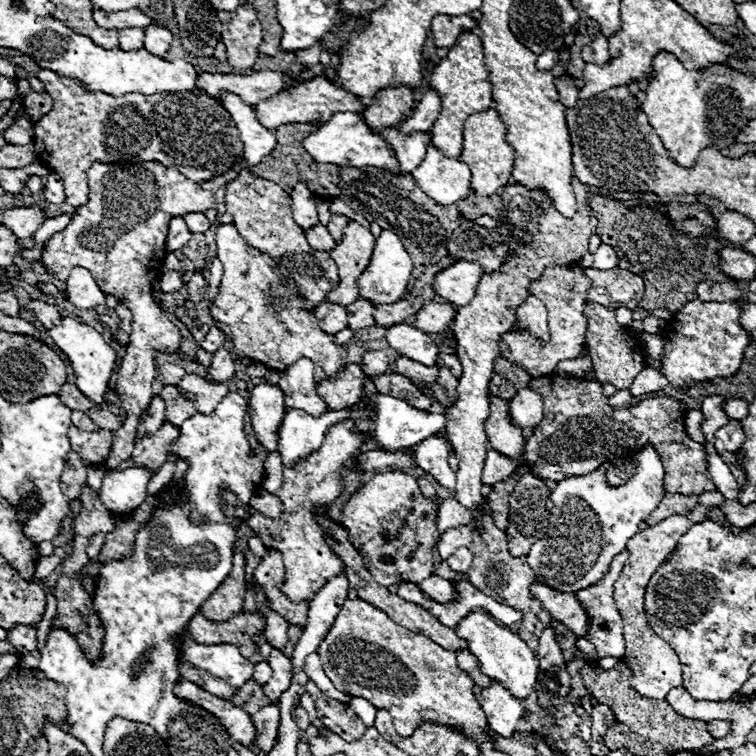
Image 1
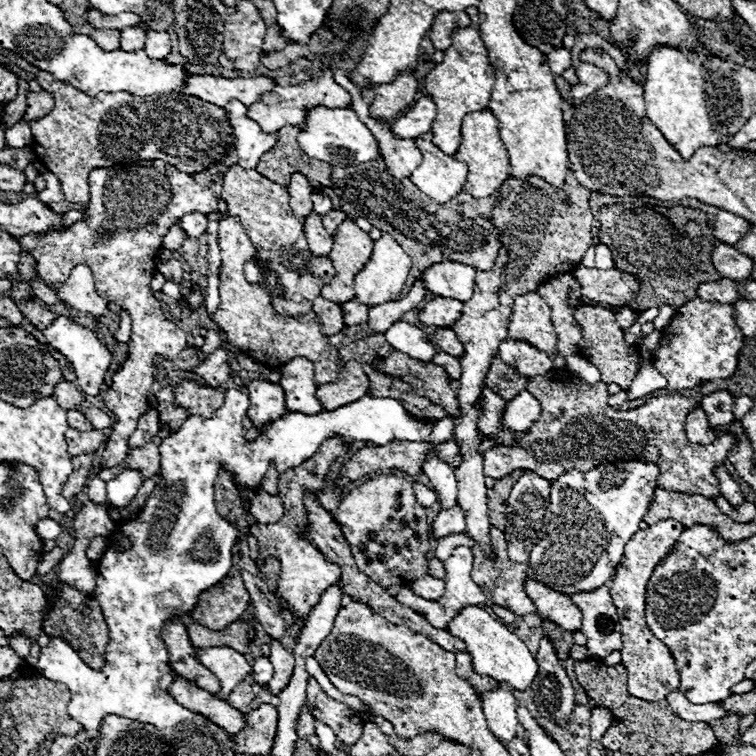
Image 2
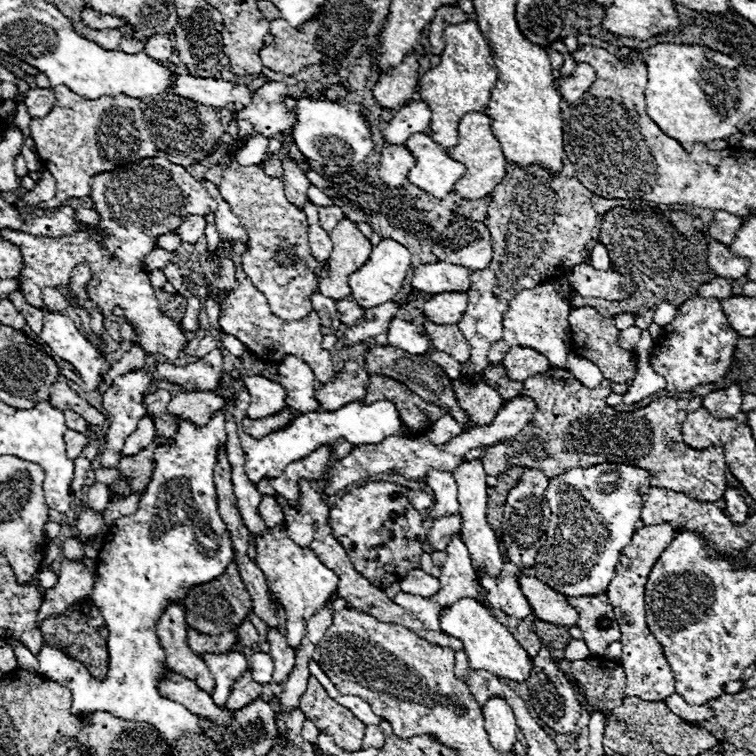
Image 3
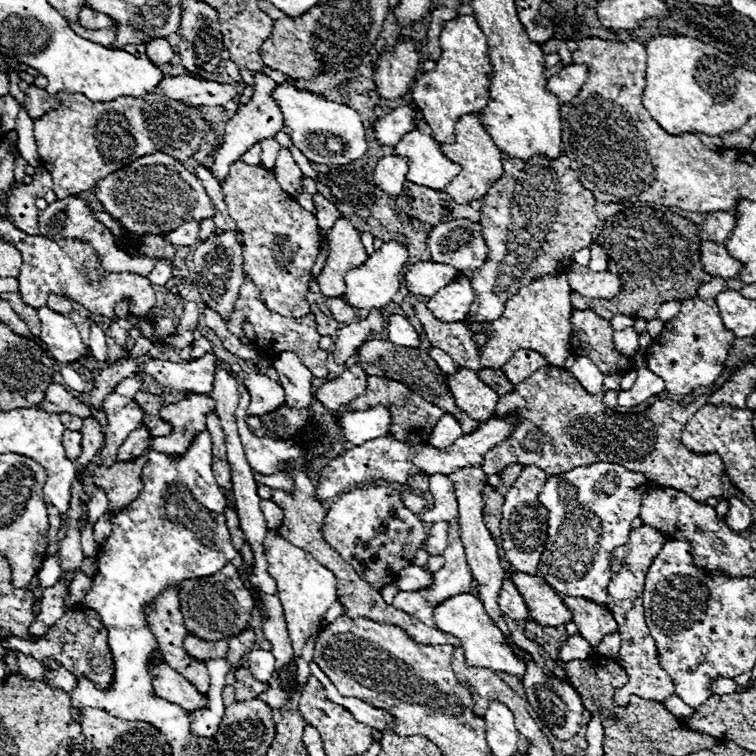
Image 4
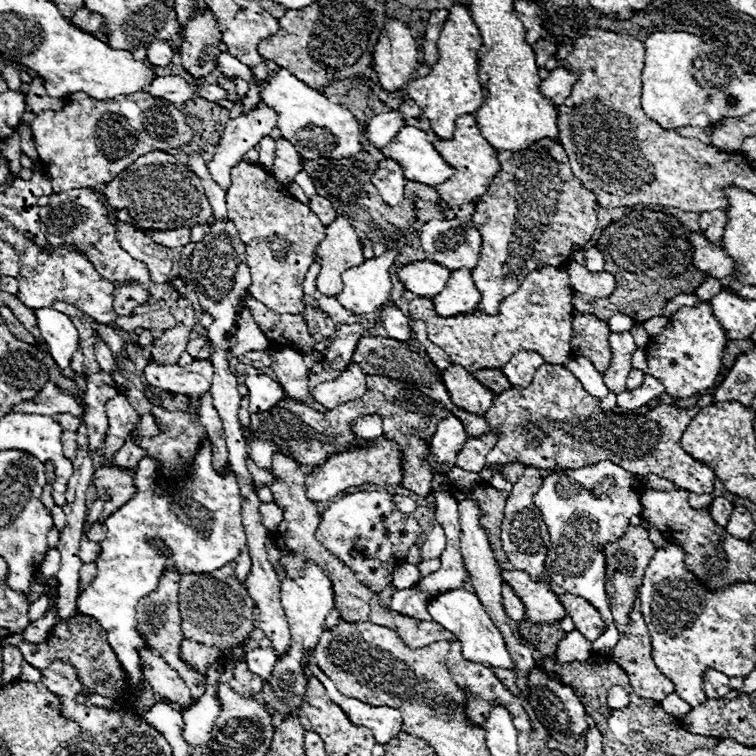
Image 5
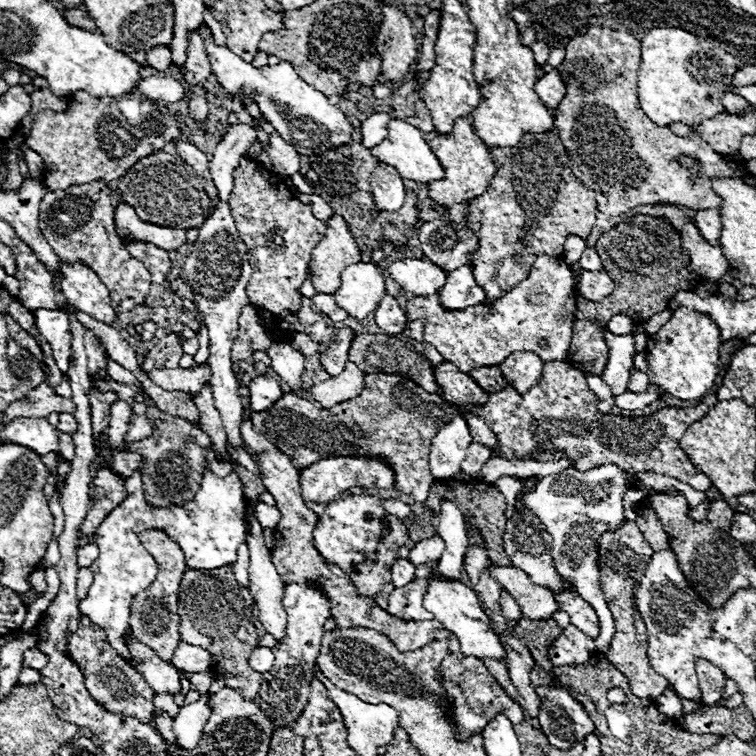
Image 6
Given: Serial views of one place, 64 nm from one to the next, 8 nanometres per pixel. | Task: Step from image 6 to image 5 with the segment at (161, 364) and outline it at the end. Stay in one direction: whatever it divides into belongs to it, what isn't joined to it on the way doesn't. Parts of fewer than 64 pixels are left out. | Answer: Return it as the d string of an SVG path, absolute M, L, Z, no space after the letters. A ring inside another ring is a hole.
M188 306L184 322L178 328L166 330L158 340L154 340L150 360L156 360L158 364L178 364L178 358L186 350L186 344L190 340L188 334L192 330L192 324L194 324L194 310Z

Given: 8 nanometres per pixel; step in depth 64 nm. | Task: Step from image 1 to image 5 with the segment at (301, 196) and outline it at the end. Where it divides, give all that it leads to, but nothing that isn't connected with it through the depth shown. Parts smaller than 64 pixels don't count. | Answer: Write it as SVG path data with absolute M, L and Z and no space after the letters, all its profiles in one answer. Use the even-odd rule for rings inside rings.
M278 138L276 140L276 154L274 154L274 168L272 174L274 178L278 178L282 184L288 184L294 180L294 176L300 172L300 154L296 152L296 148L284 140Z

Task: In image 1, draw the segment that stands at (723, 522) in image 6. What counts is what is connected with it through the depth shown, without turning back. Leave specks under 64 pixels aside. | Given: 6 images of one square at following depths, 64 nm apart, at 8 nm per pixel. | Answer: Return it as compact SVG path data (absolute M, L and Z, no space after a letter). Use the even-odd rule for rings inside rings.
M556 372L532 378L528 388L542 396L544 418L526 438L522 458L512 460L498 450L488 452L482 476L484 484L502 482L522 462L532 462L532 466L536 466L536 474L552 482L572 474L584 476L586 472L594 472L594 468L614 458L630 456L650 444L664 464L664 488L667 492L700 496L704 492L716 490L708 476L704 446L690 440L684 430L686 402L662 396L644 400L630 408L614 410L608 406L608 398L602 394L600 382L586 382L582 378L562 376ZM730 420L726 426L722 426L716 432L714 448L716 452L726 452L726 450L738 450L744 444L744 430L740 420Z

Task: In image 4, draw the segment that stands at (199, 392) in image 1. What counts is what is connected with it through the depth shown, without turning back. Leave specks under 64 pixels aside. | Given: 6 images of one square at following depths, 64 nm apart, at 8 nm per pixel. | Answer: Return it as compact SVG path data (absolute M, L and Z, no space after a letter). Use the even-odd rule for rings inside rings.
M190 394L188 398L184 396L176 404L168 404L160 408L160 416L172 426L172 434L152 436L148 440L148 450L164 452L174 458L182 456L190 448L192 440L200 434L200 430L196 430L192 420L200 420L200 422L206 420L206 412L214 408L216 402L206 394Z

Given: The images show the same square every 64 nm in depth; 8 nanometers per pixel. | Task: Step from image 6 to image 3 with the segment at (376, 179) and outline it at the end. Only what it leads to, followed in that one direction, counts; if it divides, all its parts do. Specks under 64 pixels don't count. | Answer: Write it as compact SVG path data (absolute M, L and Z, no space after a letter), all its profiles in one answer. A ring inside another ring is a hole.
M386 144L380 166L378 166L378 176L384 180L386 186L400 188L414 164L416 164L414 156L410 156L410 152L402 148L402 144L400 146Z

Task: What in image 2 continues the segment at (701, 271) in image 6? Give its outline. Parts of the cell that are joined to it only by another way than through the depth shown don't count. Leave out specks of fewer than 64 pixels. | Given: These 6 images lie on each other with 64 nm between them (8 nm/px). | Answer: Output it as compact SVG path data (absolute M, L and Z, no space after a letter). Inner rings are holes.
M722 242L714 244L712 264L722 278L730 278L730 280L750 278L750 272L752 272L752 260L740 254L736 248L726 246Z

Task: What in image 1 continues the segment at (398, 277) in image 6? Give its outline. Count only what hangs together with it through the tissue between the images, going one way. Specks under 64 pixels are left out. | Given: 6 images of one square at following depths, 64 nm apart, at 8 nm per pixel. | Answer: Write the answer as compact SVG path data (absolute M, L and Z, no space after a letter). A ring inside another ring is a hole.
M458 260L434 276L434 292L456 306L466 306L472 300L482 274L484 270L480 264Z

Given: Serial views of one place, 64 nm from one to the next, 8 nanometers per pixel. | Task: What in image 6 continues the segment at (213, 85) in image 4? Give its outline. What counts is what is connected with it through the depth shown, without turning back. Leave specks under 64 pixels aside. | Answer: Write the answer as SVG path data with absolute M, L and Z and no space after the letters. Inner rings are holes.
M148 76L136 84L136 90L144 94L148 100L160 102L178 102L184 98L184 86L174 78L158 78Z

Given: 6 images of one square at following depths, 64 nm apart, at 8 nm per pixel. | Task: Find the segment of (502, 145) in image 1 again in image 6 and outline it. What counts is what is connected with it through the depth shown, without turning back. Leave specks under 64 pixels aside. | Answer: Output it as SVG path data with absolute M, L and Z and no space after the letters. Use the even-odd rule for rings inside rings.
M458 118L454 122L452 134L434 136L430 140L430 148L438 156L442 168L446 168L446 176L442 180L434 180L432 184L428 184L428 196L434 202L438 202L442 206L462 204L462 202L470 200L472 196L480 196L486 192L488 182L496 172L496 166L488 154L488 146L476 136L472 124L466 118Z

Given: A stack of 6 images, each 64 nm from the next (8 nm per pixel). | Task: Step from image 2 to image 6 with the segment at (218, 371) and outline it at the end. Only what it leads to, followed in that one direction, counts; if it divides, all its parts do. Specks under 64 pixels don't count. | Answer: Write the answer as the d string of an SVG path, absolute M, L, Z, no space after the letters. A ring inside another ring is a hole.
M202 364L202 366L196 366L196 368L176 368L176 370L152 370L148 372L148 378L172 392L172 390L182 390L182 392L188 392L188 394L194 394L202 388L202 384L206 380L210 380L212 372L208 368L208 364Z

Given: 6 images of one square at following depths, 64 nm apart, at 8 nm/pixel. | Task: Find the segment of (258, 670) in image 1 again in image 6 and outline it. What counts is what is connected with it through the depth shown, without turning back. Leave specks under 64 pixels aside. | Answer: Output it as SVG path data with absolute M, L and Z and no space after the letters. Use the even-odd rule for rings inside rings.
M258 646L252 654L250 654L250 668L254 668L256 672L264 674L264 672L270 672L270 668L274 666L274 652L270 648L264 648L264 646Z

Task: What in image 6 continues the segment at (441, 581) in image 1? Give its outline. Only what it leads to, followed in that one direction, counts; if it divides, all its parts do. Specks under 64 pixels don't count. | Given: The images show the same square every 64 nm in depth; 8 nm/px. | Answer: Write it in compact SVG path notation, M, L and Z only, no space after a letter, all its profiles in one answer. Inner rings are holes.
M396 558L394 562L392 562L392 568L390 568L390 572L392 572L392 584L394 586L406 586L408 582L412 582L414 580L414 566L408 562L408 560L404 560L404 558Z

